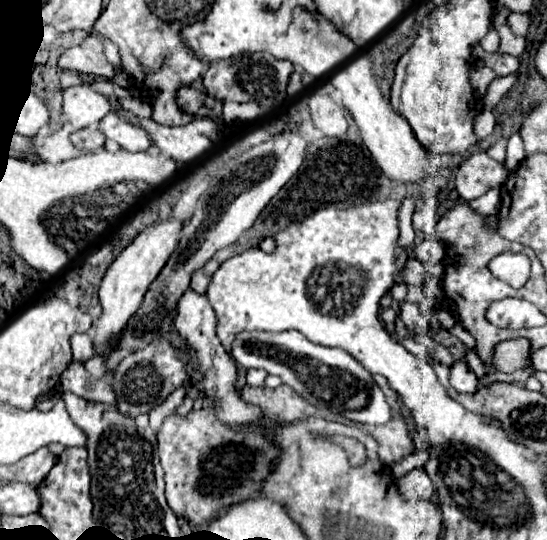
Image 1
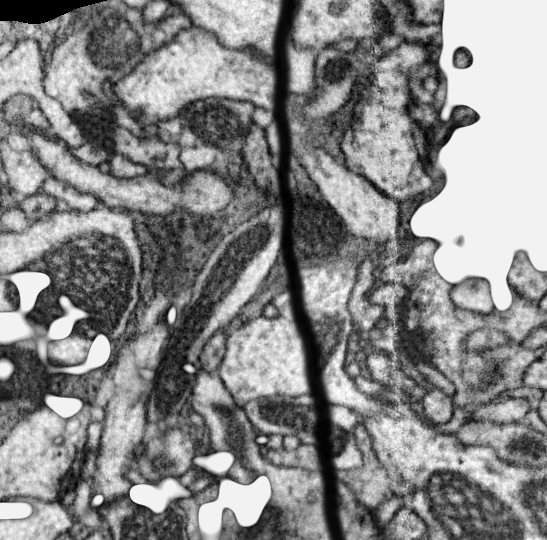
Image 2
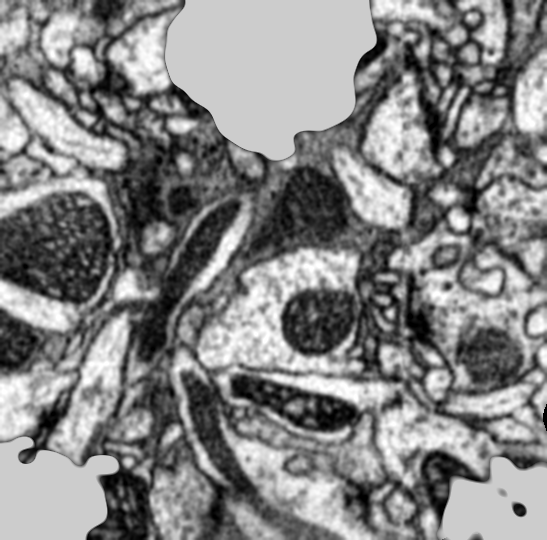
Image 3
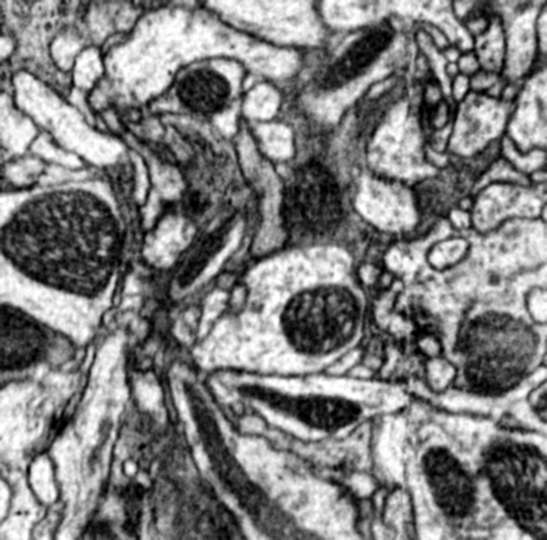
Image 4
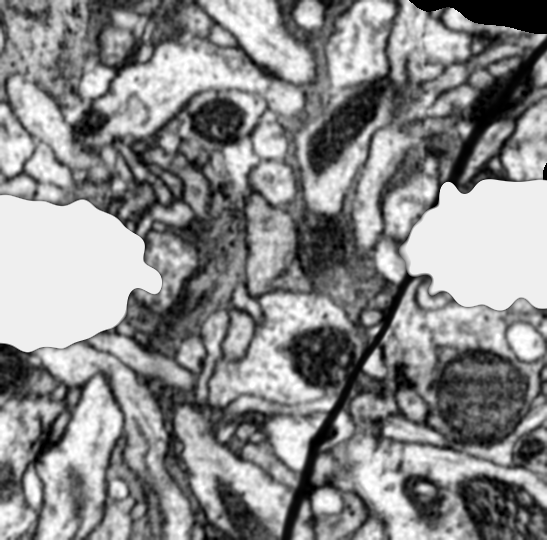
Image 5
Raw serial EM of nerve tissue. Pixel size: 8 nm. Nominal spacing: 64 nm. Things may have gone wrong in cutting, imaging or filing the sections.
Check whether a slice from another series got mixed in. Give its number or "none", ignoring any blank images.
none

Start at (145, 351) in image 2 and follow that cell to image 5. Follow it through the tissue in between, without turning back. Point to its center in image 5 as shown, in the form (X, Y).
(74, 472)

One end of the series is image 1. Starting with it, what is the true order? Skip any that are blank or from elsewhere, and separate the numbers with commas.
1, 2, 3, 4, 5

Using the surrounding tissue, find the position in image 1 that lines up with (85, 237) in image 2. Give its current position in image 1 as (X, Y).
(123, 177)

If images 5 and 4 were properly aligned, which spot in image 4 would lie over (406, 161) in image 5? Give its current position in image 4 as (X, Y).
(391, 112)

